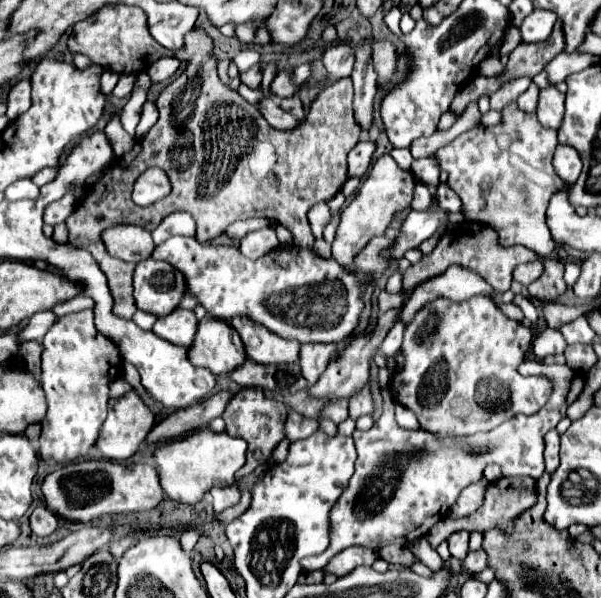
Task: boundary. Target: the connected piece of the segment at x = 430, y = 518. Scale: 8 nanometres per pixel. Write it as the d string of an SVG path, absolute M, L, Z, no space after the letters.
M525 360L519 372L543 374L553 380L555 392L549 402L533 416L513 416L489 432L477 432L471 436L451 436L439 440L431 432L405 430L395 420L395 400L389 388L381 388L383 414L367 430L355 430L353 440L357 448L355 474L349 480L347 490L337 500L331 514L330 545L325 554L301 560L306 572L322 569L335 554L349 546L383 548L387 544L407 546L413 540L425 536L431 526L443 520L449 508L459 498L461 490L483 478L487 464L497 464L503 476L529 476L539 480L545 472L543 436L567 416L567 408L579 398L585 386L585 378L571 370L567 364L545 364L541 360Z

